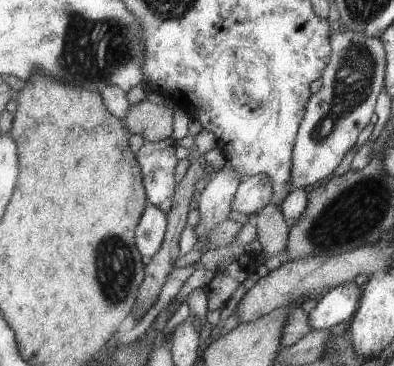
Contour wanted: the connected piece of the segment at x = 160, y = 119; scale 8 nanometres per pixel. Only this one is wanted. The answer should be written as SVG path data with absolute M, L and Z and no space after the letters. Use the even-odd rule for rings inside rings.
M147 99L130 105L123 120L130 133L139 133L145 142L161 141L169 138L172 132L172 111Z

